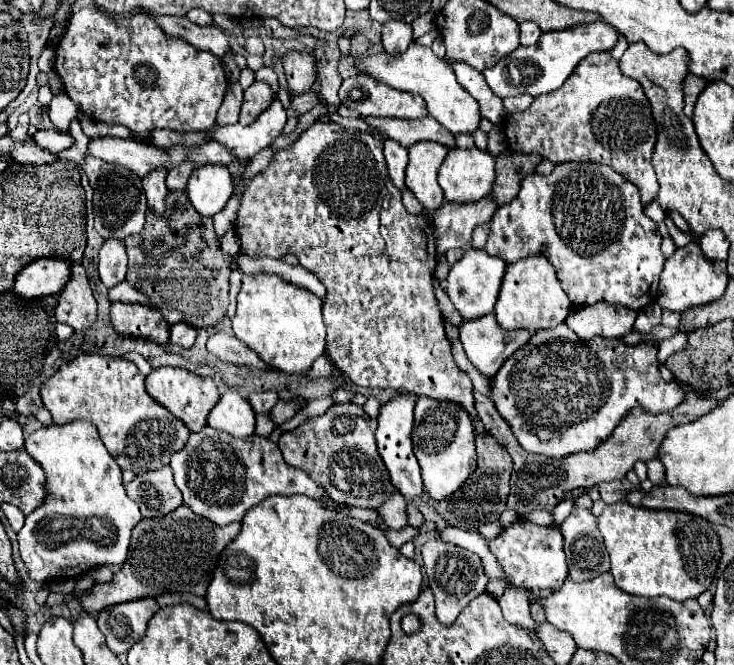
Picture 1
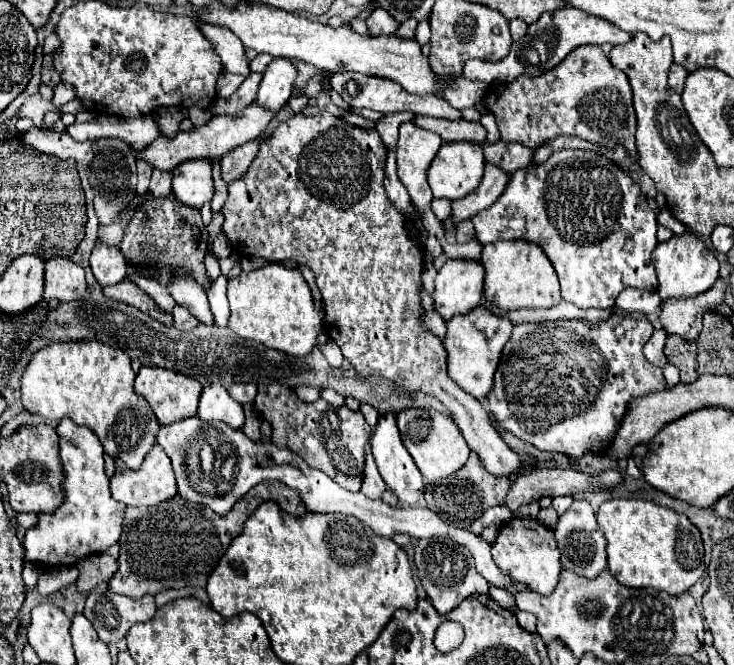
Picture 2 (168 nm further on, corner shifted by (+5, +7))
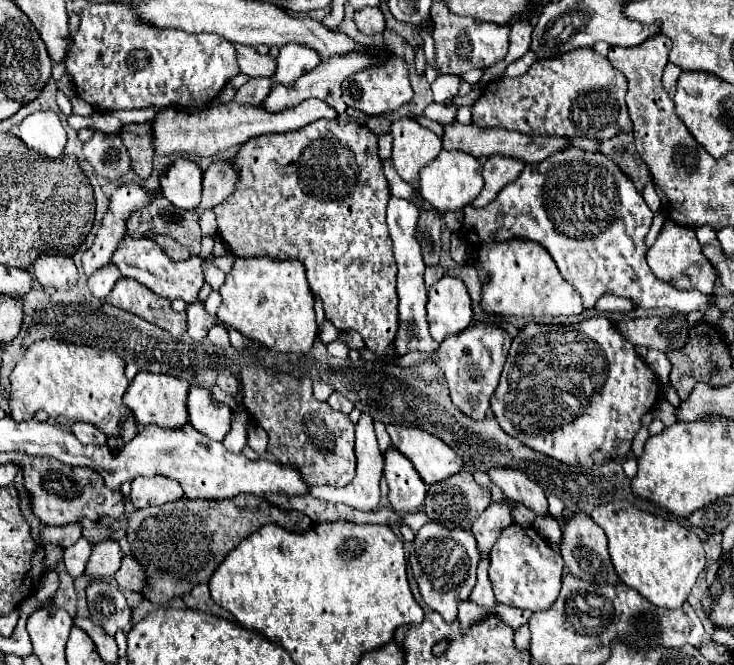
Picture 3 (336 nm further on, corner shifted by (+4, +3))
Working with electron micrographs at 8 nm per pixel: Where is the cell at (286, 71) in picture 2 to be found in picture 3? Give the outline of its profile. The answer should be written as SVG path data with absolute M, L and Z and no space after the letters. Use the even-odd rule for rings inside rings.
M283 45L277 57L277 73L273 81L289 85L297 81L297 77L319 65L319 61L319 53L315 53L315 49L307 49L307 45Z

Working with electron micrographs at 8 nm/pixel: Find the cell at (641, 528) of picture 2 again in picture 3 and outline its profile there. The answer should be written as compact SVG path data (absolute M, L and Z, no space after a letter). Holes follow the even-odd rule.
M627 501L603 503L591 511L591 519L609 537L609 555L621 581L637 589L647 601L665 609L677 609L687 601L697 575L705 567L705 551L695 535L673 519L645 513Z

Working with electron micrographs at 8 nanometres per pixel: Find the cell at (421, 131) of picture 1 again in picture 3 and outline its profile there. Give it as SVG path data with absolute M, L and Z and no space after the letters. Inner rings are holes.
M457 121L445 125L445 137L443 137L443 147L449 151L465 151L471 153L473 157L481 155L507 155L507 157L517 157L525 163L537 163L547 159L553 153L559 153L571 143L565 137L527 137L525 133L515 133L515 131L503 131L503 129L477 129L475 125L461 125Z

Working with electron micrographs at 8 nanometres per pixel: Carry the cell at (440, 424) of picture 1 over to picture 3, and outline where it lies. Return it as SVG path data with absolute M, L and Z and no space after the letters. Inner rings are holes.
M387 425L387 433L391 437L391 447L403 453L429 485L465 469L461 457L449 445L423 429Z

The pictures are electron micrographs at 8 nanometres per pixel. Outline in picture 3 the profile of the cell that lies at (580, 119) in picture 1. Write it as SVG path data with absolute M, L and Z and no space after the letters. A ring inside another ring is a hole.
M575 49L563 53L563 57L551 57L551 61L537 61L531 69L515 79L503 77L491 81L481 97L473 103L473 125L481 129L509 129L527 135L555 135L555 137L589 137L589 139L611 139L619 131L631 131L631 117L625 105L627 79L623 73L611 67L607 57L589 49Z

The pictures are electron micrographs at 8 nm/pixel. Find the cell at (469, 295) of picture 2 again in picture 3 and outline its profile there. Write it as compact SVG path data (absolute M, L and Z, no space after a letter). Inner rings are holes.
M445 275L443 279L439 279L435 285L429 287L427 291L429 295L429 301L427 301L427 321L429 321L429 331L431 331L431 337L441 343L445 337L449 335L455 335L455 333L461 333L463 329L467 329L471 325L471 297L467 293L467 287L465 283L459 279L459 277L451 277L451 275Z

